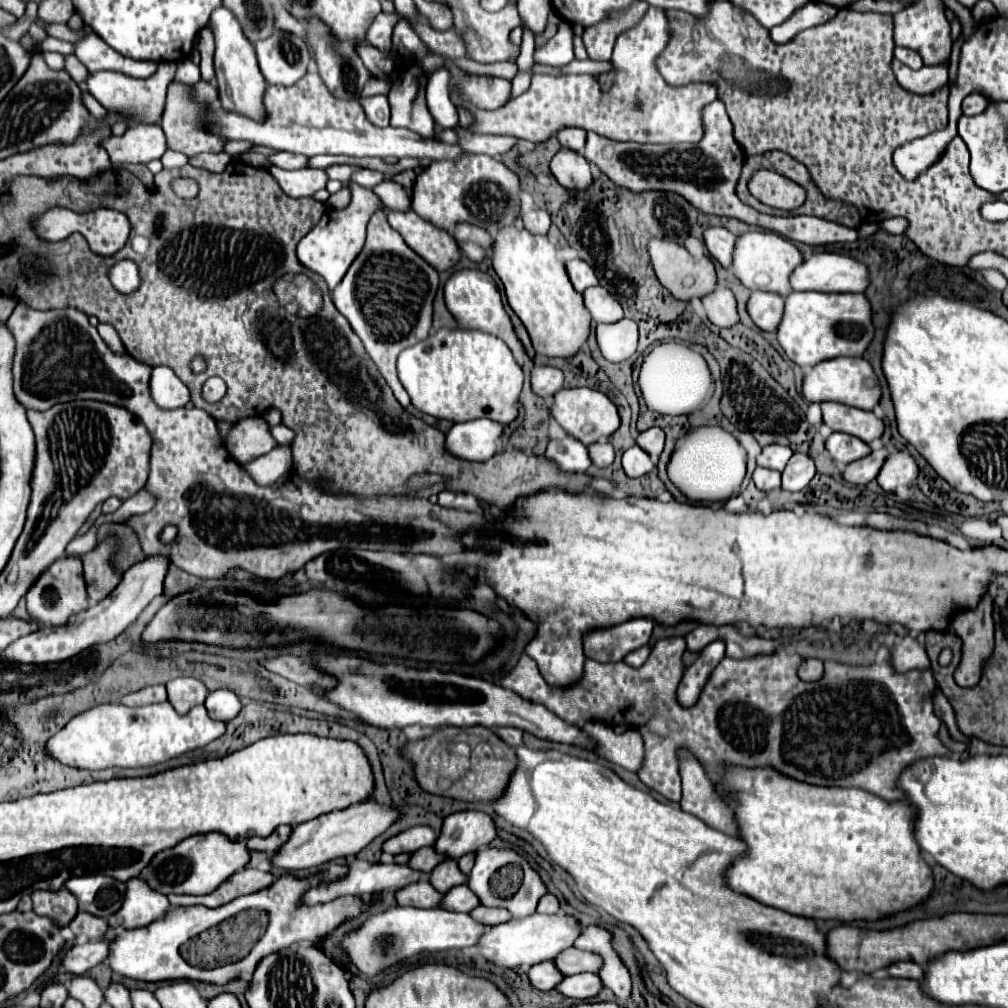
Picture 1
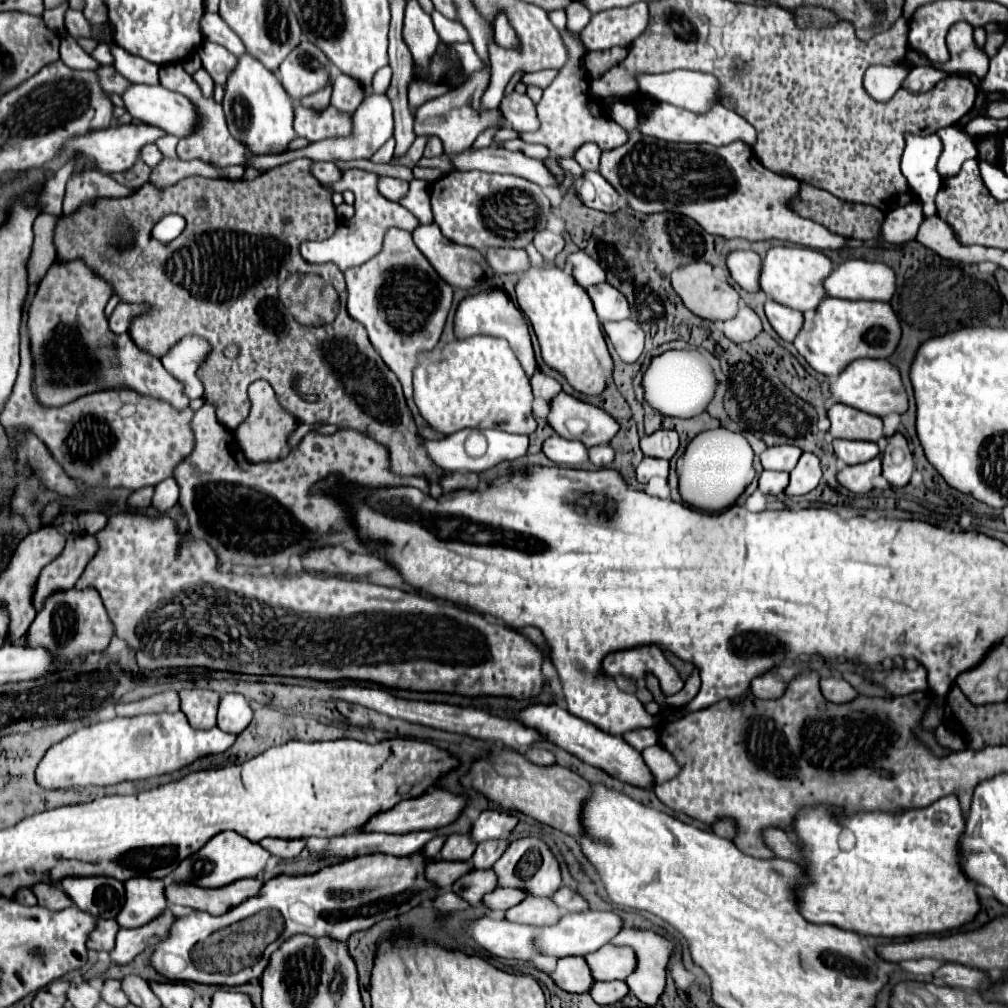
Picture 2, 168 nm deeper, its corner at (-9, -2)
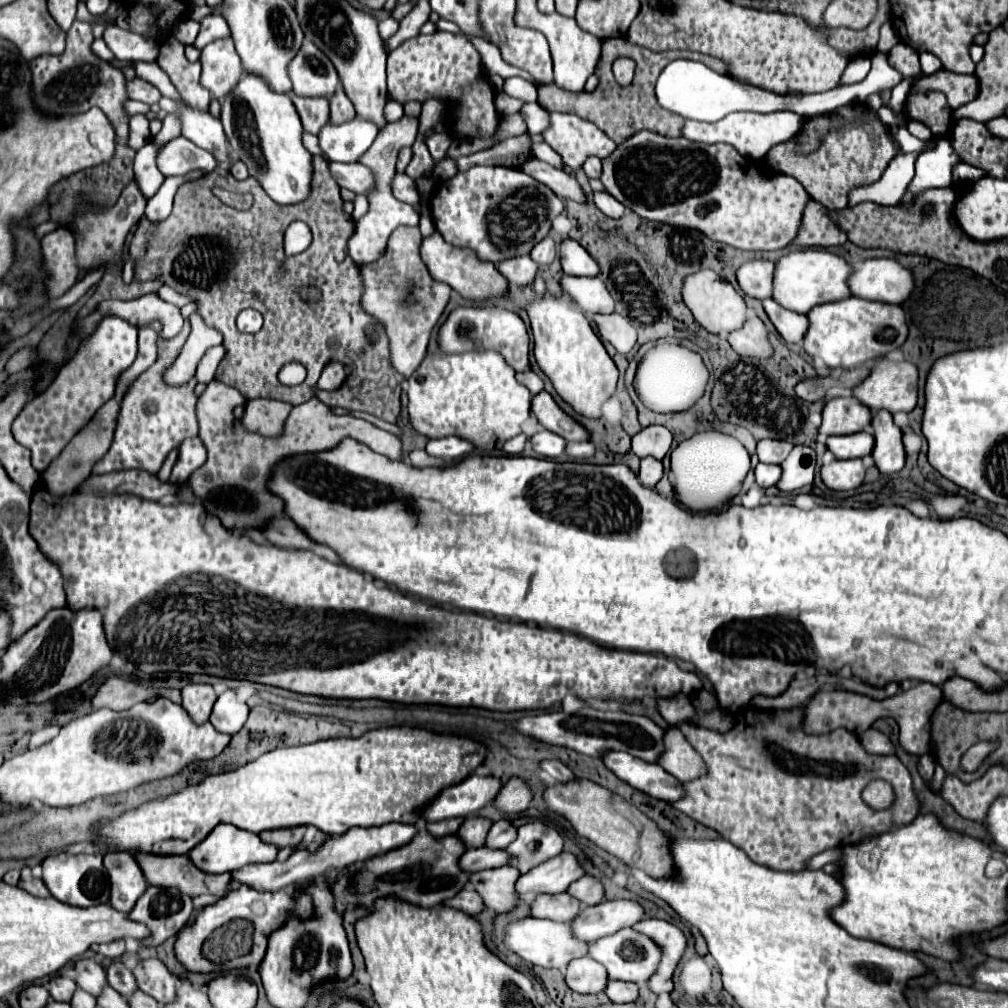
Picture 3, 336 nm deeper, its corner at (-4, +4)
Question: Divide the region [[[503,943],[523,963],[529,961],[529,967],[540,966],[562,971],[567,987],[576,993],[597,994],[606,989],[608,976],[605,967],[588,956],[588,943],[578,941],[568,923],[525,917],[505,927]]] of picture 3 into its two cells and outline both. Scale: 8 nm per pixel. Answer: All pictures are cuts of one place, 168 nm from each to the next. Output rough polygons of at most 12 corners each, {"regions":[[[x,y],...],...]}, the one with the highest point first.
{"regions":[[[525,917],[503,943],[529,967],[564,972],[588,956],[570,924]],[[589,956],[570,961],[563,976],[580,994],[600,993],[605,967]]]}

